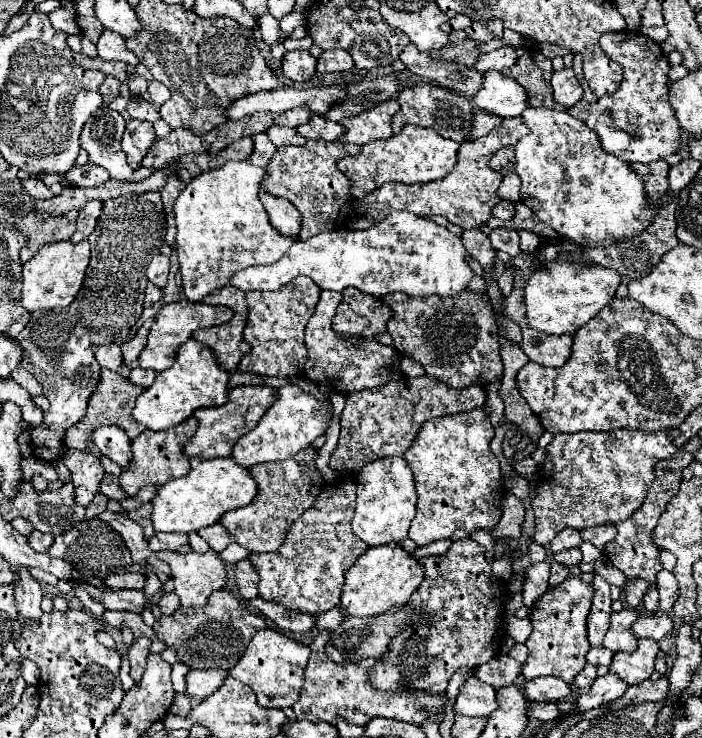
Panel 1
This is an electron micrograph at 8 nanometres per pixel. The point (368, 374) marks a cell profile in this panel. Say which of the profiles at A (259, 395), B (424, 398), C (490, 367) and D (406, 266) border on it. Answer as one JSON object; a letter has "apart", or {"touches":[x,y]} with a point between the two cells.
{"A":"apart","B":{"touches":[376,387]},"C":{"touches":[397,351]},"D":{"touches":[332,290]}}

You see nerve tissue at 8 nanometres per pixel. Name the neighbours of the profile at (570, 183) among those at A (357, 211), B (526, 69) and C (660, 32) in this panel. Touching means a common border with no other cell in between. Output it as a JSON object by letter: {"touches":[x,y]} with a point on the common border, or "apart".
{"A":{"touches":[526,126]},"B":{"touches":[538,107]},"C":"apart"}

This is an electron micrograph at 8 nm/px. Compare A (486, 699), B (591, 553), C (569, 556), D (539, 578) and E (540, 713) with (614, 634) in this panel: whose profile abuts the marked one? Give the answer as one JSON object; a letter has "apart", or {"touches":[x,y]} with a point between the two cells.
{"A":"apart","B":"apart","C":"apart","D":"apart","E":"apart"}

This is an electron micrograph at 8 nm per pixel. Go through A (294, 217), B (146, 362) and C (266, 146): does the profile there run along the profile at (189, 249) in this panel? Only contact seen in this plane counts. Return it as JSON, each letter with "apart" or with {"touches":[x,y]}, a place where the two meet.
{"A":{"touches":[269,220]},"B":{"touches":[193,301]},"C":{"touches":[255,165]}}

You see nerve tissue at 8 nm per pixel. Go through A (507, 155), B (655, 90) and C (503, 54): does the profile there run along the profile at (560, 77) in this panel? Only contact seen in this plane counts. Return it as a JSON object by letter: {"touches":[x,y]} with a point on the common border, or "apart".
{"A":"apart","B":{"touches":[581,87]},"C":"apart"}

